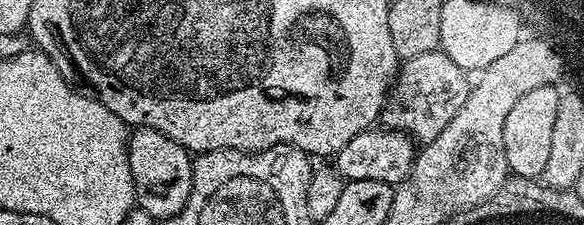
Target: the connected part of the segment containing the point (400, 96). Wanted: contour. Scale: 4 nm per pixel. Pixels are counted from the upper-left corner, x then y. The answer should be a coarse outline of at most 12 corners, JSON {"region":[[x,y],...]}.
{"region":[[439,49],[400,64],[382,128],[437,139],[461,111],[468,70]]}

